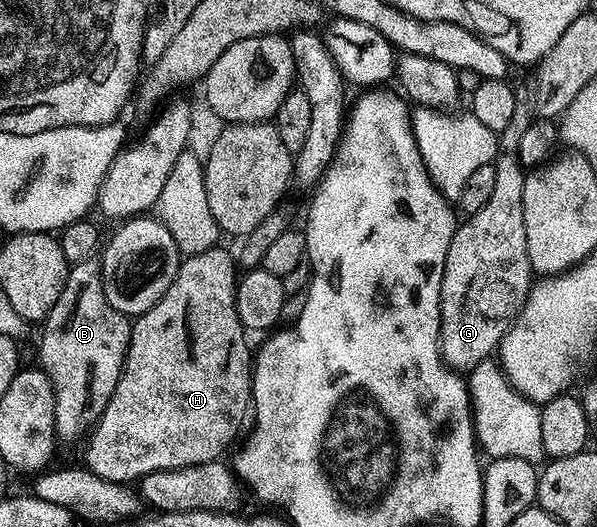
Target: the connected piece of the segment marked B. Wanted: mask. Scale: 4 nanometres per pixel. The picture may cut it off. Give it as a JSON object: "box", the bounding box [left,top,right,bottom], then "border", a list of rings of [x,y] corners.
{"box":[39,257,130,439],"border":[[[100,257],[72,263],[63,292],[59,292],[55,308],[51,308],[40,327],[39,366],[51,380],[55,392],[58,439],[77,438],[81,433],[82,437],[96,422],[103,408],[107,408],[107,400],[111,400],[111,392],[115,392],[115,384],[119,384],[129,347],[130,329],[130,319],[107,304]]]}

